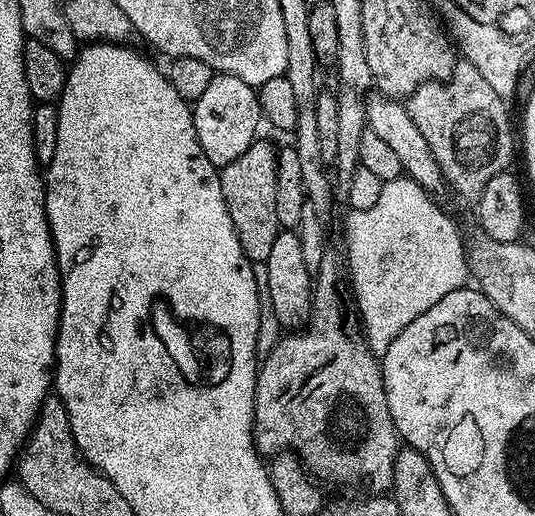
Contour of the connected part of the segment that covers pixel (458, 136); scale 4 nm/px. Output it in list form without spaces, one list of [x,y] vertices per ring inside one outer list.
[[[467,61],[457,62],[452,76],[443,81],[435,83],[424,83],[408,96],[406,106],[414,124],[417,125],[419,132],[426,137],[426,142],[430,145],[430,150],[434,155],[434,160],[438,161],[441,167],[443,180],[449,183],[460,195],[479,196],[482,189],[486,189],[486,181],[498,173],[509,170],[508,162],[512,159],[512,123],[508,120],[509,104],[485,79],[474,65]]]

